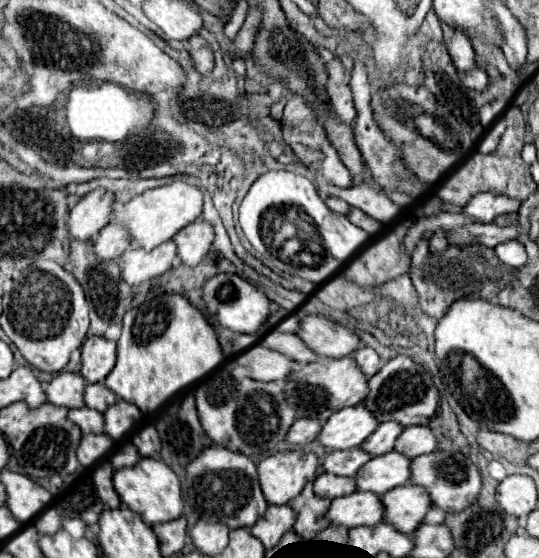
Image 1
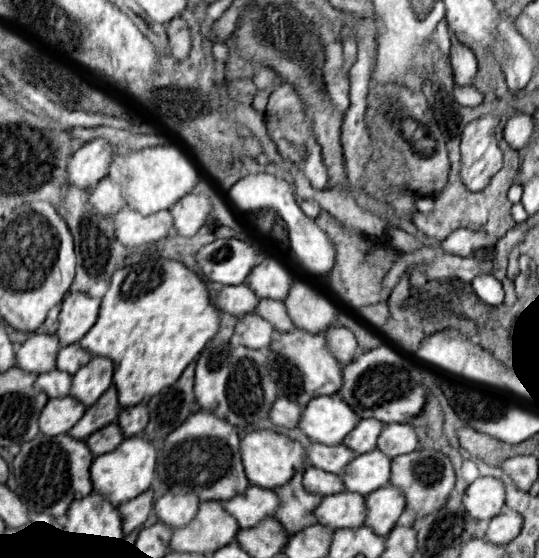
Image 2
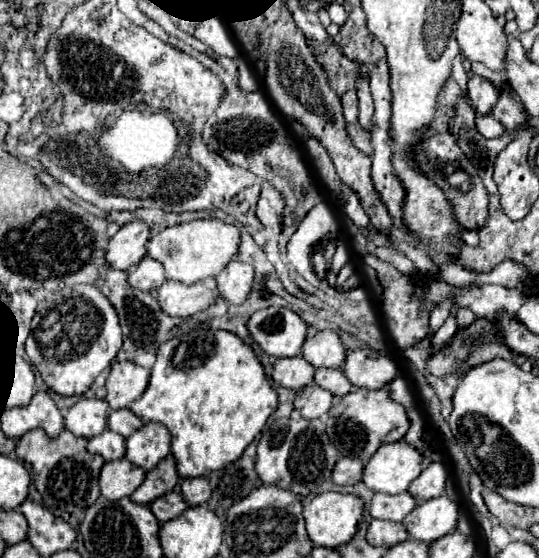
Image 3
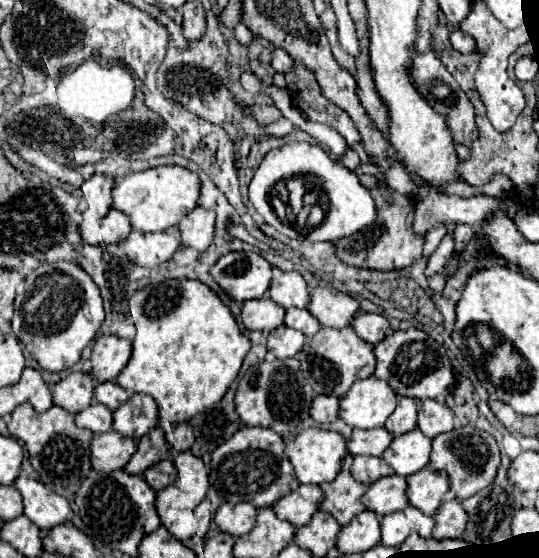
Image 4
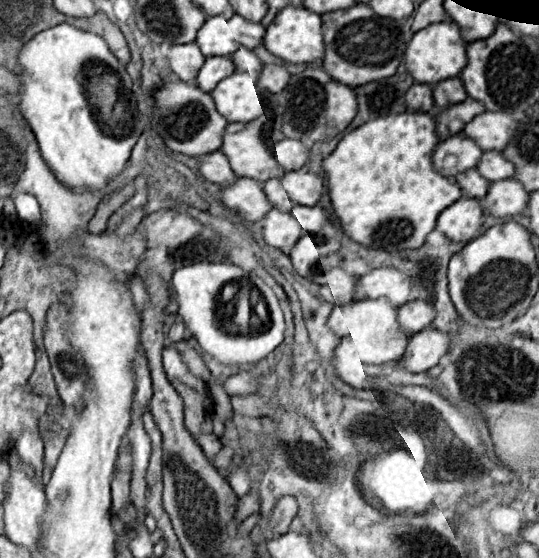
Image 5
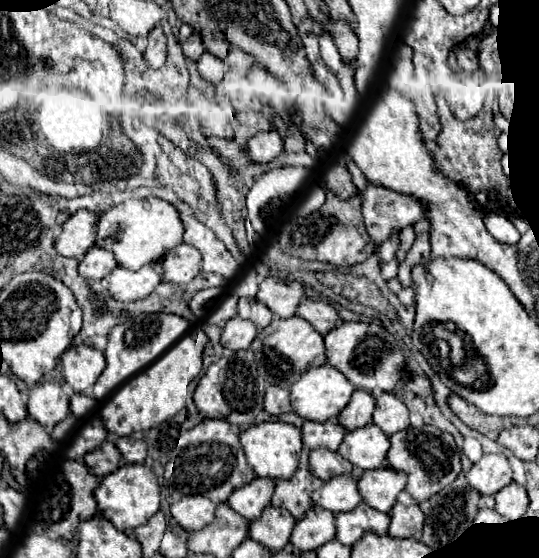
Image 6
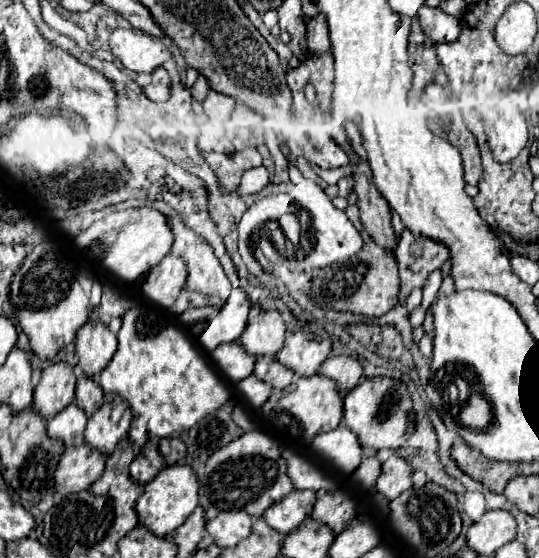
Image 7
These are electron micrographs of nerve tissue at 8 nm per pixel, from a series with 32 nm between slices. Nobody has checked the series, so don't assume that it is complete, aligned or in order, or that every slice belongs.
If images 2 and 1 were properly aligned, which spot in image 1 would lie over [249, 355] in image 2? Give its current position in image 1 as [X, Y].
[258, 388]

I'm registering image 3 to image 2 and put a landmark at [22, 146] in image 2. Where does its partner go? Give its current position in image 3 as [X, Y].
[62, 231]

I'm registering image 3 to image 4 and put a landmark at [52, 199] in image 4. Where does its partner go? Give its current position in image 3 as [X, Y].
[78, 223]

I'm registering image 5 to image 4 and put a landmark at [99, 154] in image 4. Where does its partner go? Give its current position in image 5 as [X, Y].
[401, 392]

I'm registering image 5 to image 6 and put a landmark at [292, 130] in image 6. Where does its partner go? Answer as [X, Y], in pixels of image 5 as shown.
[215, 393]

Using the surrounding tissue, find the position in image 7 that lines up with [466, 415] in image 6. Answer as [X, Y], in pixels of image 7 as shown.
[472, 465]

